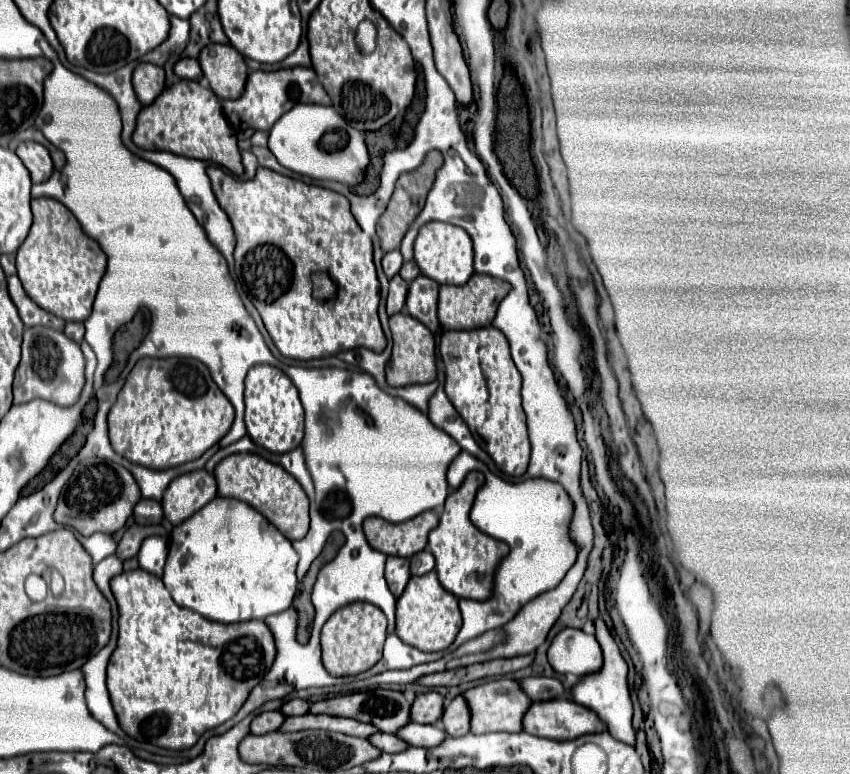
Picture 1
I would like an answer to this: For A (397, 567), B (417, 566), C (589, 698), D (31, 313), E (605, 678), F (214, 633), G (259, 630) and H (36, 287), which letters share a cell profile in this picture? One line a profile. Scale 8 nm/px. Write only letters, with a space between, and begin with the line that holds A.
A
B
C E
D
F G
H

